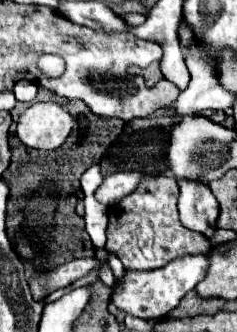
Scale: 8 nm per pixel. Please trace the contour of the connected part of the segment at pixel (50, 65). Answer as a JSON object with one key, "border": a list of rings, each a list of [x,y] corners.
{"border":[[[45,53],[39,57],[37,61],[39,71],[45,77],[61,77],[65,73],[65,61],[61,55],[53,55],[53,53]]]}

